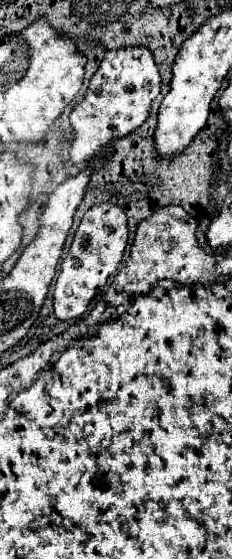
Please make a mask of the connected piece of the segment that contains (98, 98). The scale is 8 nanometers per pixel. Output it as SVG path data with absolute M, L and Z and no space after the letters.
M128 46L106 52L100 68L90 78L90 86L82 102L70 114L74 128L74 140L70 142L70 162L92 162L100 154L108 154L106 148L112 140L128 136L144 122L144 106L160 94L160 72L146 46Z

